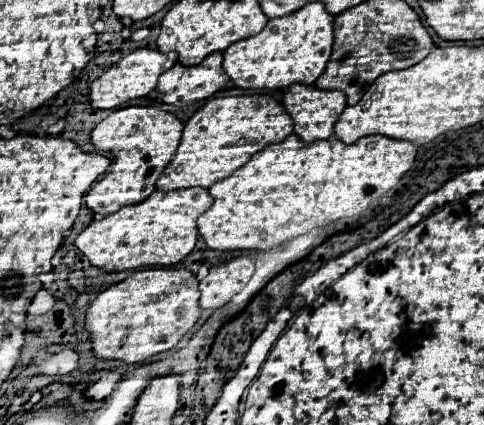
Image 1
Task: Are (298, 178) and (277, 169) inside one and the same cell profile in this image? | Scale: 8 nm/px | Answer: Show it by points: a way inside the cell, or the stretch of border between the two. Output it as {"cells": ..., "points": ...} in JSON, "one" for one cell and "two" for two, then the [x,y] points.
{"cells":"one","points":[[280,167]]}

